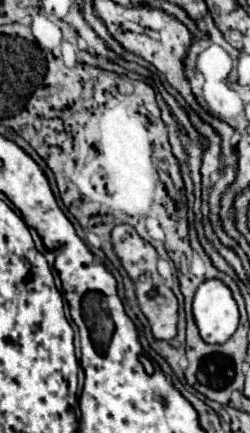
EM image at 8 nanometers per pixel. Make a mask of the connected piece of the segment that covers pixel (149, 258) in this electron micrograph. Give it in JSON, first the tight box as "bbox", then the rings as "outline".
{"bbox":[112,224,178,340],"outline":[[[120,224],[112,230],[112,244],[114,244],[116,254],[122,260],[122,266],[126,268],[132,282],[136,284],[136,298],[138,298],[138,304],[140,304],[144,316],[148,318],[148,322],[152,326],[154,338],[158,338],[158,340],[174,338],[176,326],[178,326],[178,300],[176,300],[174,292],[166,286],[166,280],[156,270],[158,254],[154,250],[154,246],[150,242],[142,240],[130,224]]]}

